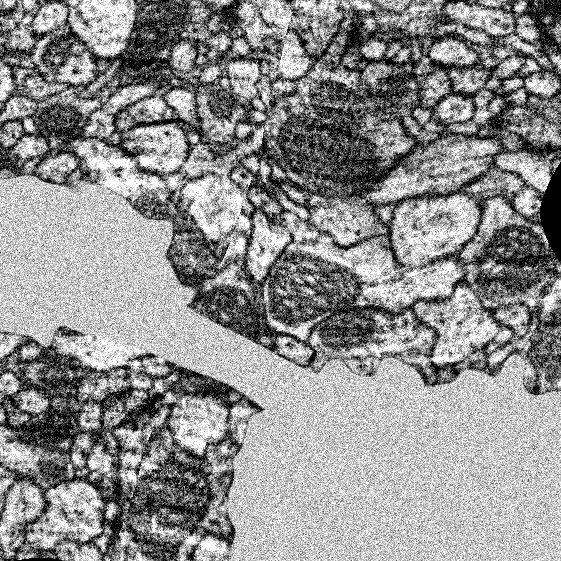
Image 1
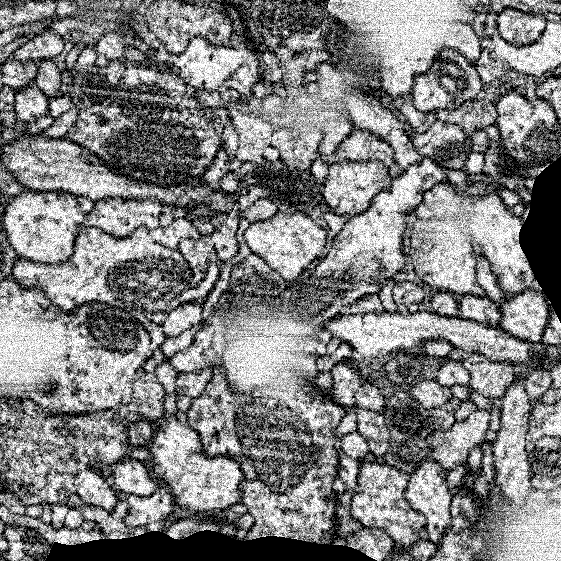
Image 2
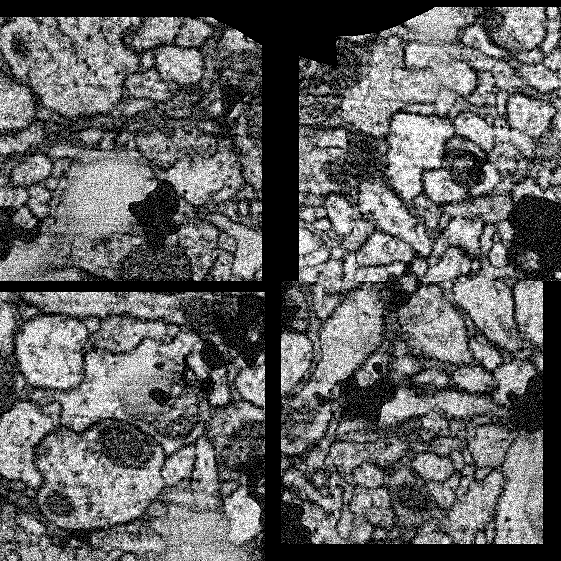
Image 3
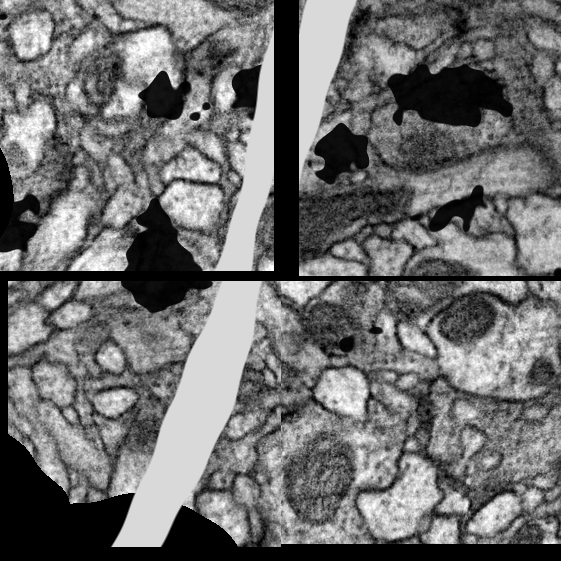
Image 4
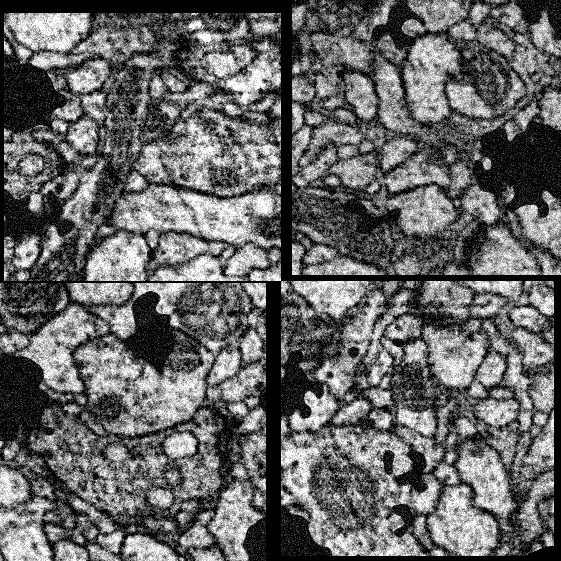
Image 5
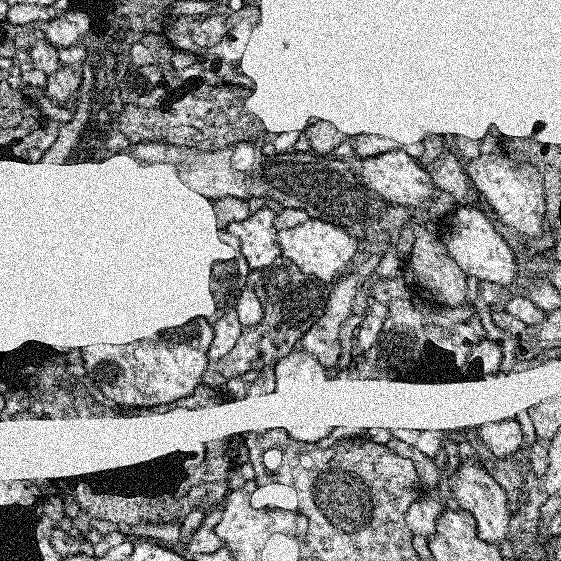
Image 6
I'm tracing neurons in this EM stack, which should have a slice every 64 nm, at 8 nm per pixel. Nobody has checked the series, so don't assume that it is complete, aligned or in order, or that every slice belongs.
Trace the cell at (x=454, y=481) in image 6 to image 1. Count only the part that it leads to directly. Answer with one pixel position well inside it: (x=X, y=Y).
(x=24, y=501)

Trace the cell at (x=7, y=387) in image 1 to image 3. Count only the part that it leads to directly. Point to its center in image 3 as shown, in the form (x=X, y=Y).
(x=443, y=447)

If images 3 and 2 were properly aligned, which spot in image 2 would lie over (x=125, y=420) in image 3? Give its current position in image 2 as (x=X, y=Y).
(x=114, y=302)

